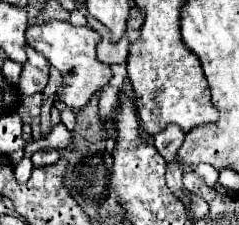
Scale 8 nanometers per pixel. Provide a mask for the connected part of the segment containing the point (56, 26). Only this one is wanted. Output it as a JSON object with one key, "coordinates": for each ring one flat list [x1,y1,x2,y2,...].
{"coordinates":[[53,19,53,21,47,21,43,25,27,27,25,37,27,37,27,43,33,49,37,49,39,53,43,53,47,57,47,61,61,73,63,83,61,83,61,89,57,89,57,99,75,111,85,107,87,101,91,99,91,95,95,91,99,91,103,85,107,85,109,79,113,77,109,65,99,63,95,57,95,47,101,41,101,35,97,35,87,25,77,27,69,21]]}

